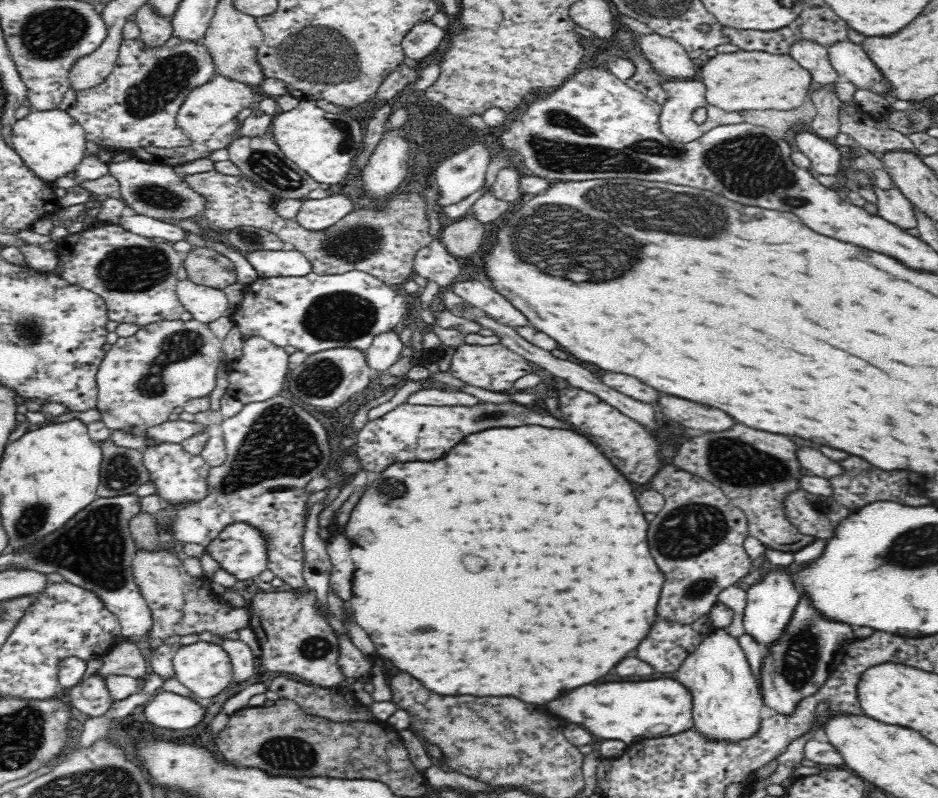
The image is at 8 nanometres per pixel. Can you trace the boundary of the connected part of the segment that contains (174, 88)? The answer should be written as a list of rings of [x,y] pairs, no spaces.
[[[172,35],[162,46],[152,47],[140,38],[123,39],[112,72],[100,84],[78,91],[76,103],[67,111],[85,130],[85,138],[95,142],[100,150],[133,150],[148,145],[163,149],[188,146],[190,139],[178,127],[176,114],[186,96],[215,74],[216,65],[202,41],[184,41]]]

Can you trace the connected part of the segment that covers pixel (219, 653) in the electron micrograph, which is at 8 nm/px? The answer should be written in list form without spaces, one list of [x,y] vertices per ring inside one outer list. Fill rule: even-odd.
[[[212,642],[182,645],[173,658],[174,676],[195,698],[214,697],[233,680],[226,649]]]

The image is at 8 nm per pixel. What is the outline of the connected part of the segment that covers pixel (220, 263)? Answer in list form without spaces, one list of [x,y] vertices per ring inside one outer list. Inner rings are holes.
[[[194,246],[191,251],[183,255],[183,267],[187,272],[187,278],[198,285],[224,290],[228,285],[237,283],[234,262],[214,249]]]

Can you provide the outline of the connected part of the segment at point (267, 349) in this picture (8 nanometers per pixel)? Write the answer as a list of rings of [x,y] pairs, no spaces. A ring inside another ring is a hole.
[[[260,336],[246,338],[242,347],[242,356],[238,360],[228,362],[226,366],[229,376],[227,393],[231,398],[240,400],[245,405],[279,396],[286,382],[289,357],[290,354],[286,353],[284,347],[278,347]]]

